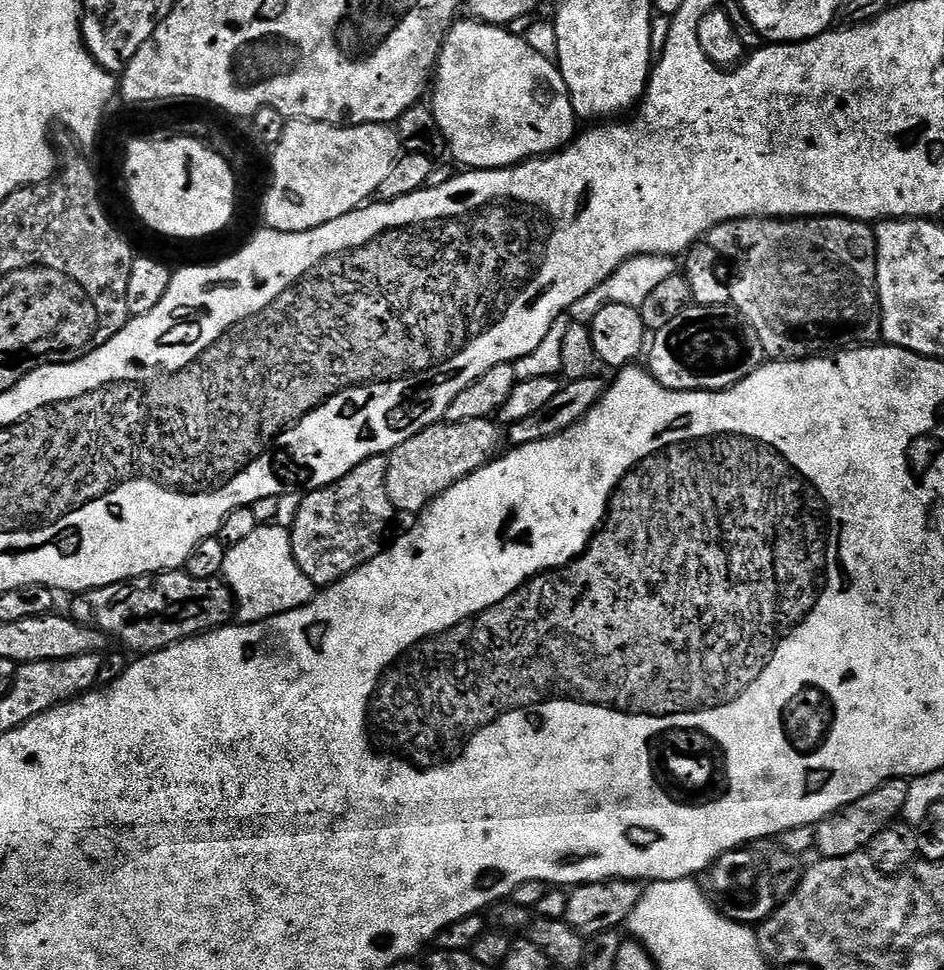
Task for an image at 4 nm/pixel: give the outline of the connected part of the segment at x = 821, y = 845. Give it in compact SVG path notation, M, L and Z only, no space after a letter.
M897 778L887 780L880 784L870 794L850 802L840 811L830 814L826 819L815 825L816 846L815 851L825 860L830 858L846 858L855 852L863 852L874 838L874 834L882 834L891 824L901 819L904 807L906 806L906 790L908 780Z

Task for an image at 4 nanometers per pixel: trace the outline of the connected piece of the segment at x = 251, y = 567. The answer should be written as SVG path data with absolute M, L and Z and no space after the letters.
M275 522L265 523L258 526L254 534L228 548L222 579L232 591L235 615L243 623L253 624L306 606L318 591L298 566L292 549L292 538L286 538L288 531Z

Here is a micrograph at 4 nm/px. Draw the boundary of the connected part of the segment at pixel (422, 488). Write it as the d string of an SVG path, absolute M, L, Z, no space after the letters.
M495 419L475 420L450 424L432 424L426 430L406 438L402 446L387 453L386 494L397 512L410 510L417 514L424 511L443 492L450 490L459 480L465 480L479 468L483 468L502 452L502 428Z

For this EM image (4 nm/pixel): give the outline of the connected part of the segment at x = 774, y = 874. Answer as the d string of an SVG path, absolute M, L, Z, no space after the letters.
M760 842L755 845L752 856L747 856L747 851L737 850L725 852L711 868L707 869L702 880L705 896L712 901L716 911L721 912L728 920L735 920L737 924L749 926L759 925L768 919L781 903L795 892L800 884L802 875L801 857L790 854L776 842Z

